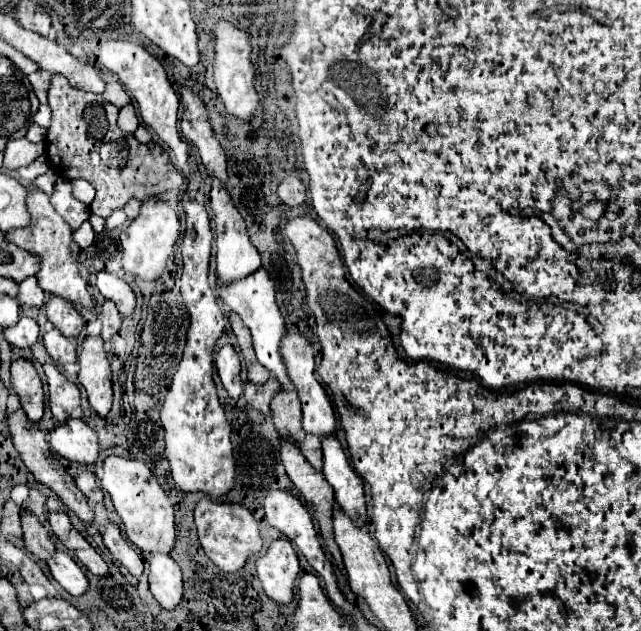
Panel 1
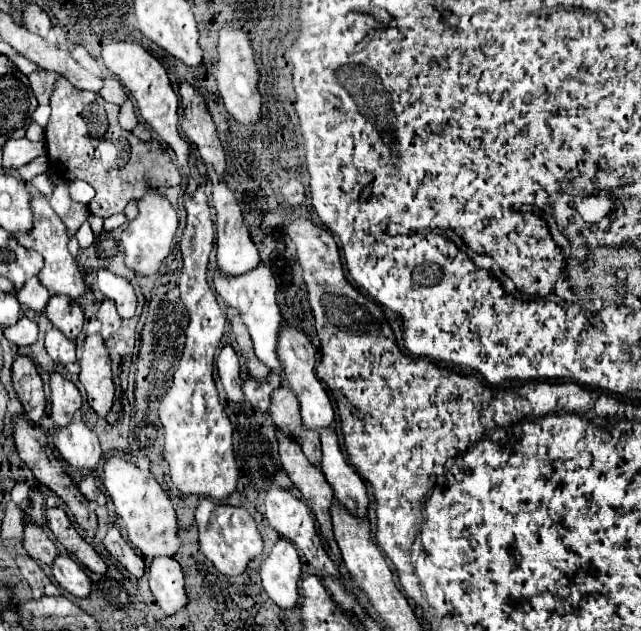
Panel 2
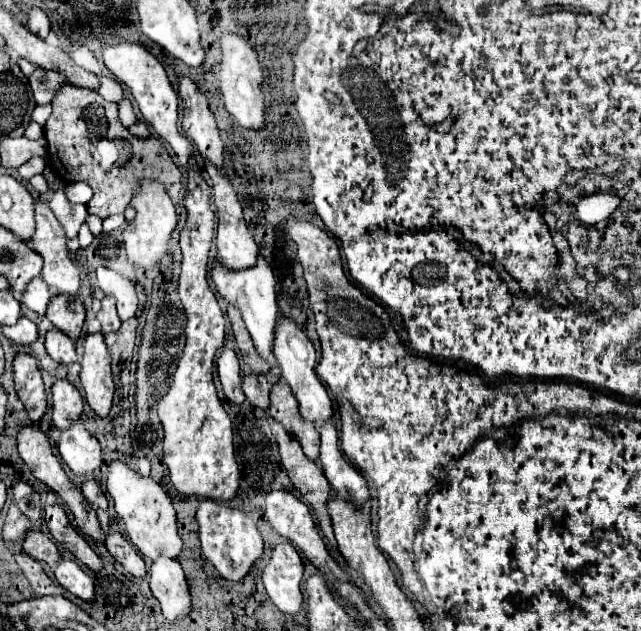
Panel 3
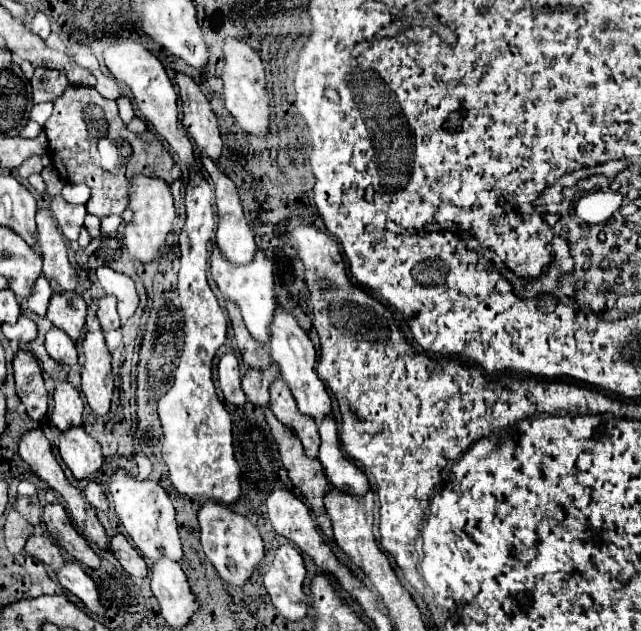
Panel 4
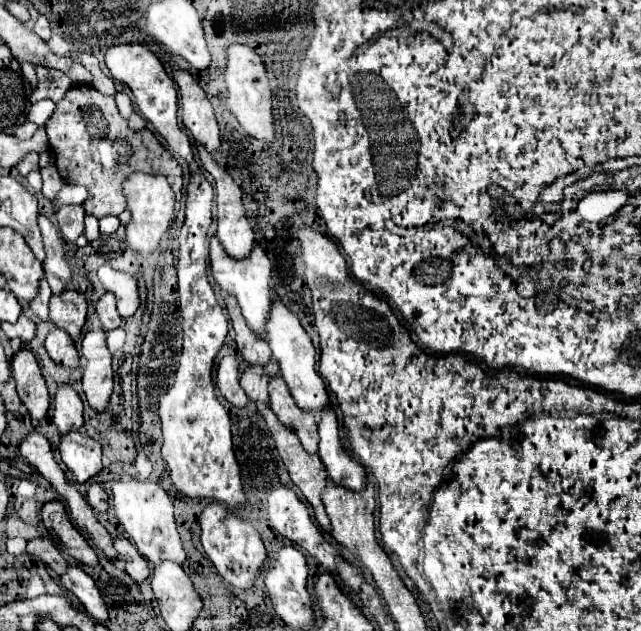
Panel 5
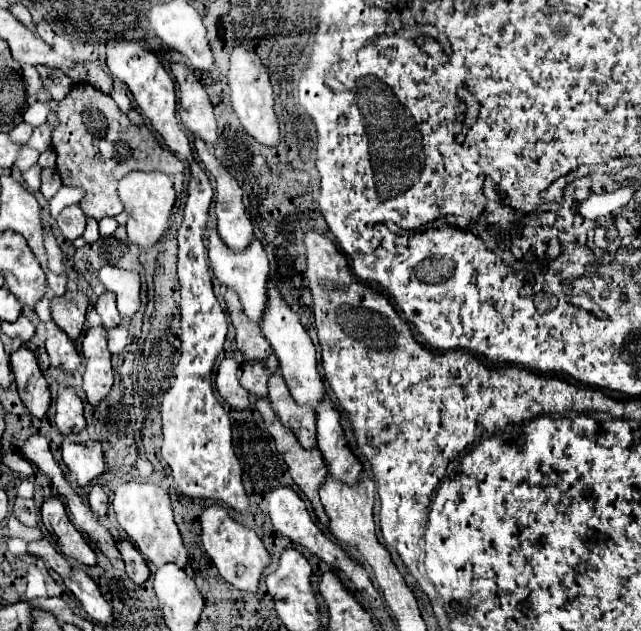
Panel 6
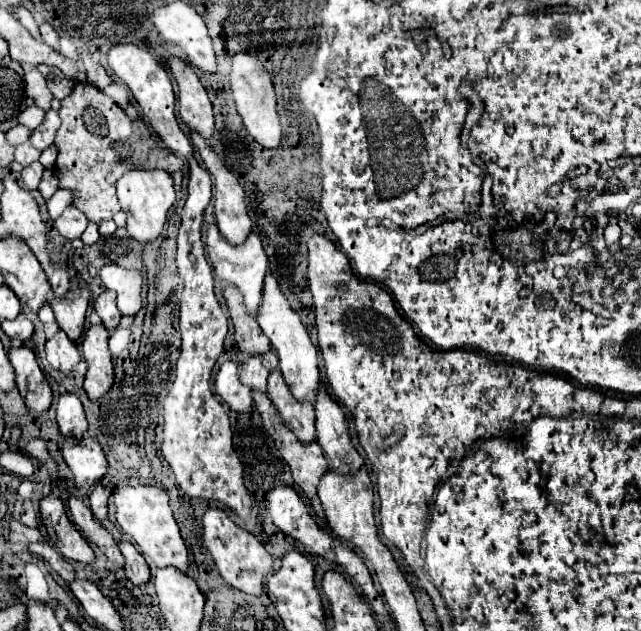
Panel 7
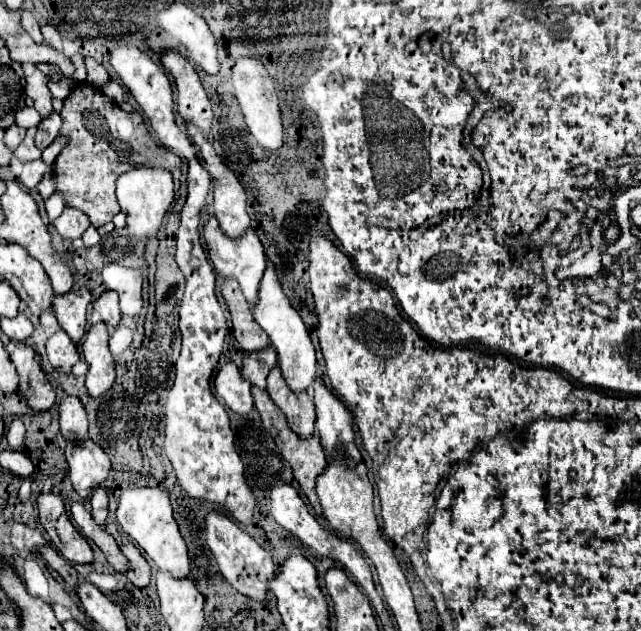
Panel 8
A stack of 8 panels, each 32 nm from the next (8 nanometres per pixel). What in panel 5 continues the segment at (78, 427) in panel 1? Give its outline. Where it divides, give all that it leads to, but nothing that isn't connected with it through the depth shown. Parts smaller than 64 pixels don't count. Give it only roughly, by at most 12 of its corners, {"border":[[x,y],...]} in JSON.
{"border":[[62,436],[60,454],[80,484],[104,468],[100,442]]}

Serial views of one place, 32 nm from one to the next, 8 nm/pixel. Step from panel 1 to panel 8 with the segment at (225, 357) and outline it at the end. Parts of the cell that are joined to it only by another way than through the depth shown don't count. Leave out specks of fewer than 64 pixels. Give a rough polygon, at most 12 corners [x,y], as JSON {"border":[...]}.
{"border":[[232,362],[220,368],[214,384],[232,412],[254,408],[250,384]]}

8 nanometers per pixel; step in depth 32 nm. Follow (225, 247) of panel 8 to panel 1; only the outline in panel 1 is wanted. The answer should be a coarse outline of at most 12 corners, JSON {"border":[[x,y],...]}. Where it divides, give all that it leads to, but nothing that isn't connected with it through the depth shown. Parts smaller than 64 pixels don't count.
{"border":[[260,268],[220,298],[252,334],[258,362],[294,390],[280,358],[286,324],[276,286]]}

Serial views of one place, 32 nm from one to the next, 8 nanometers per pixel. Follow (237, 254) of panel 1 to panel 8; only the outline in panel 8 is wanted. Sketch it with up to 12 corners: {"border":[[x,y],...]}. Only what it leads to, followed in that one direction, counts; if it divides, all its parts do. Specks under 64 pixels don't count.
{"border":[[190,122],[212,178],[212,208],[220,228],[238,238],[250,226],[246,190],[210,140]]}

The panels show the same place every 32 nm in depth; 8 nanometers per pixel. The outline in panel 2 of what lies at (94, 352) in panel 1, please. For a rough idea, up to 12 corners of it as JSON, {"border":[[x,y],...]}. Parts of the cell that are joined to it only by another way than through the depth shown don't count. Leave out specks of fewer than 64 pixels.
{"border":[[100,334],[84,340],[80,382],[98,416],[112,408],[110,356]]}

